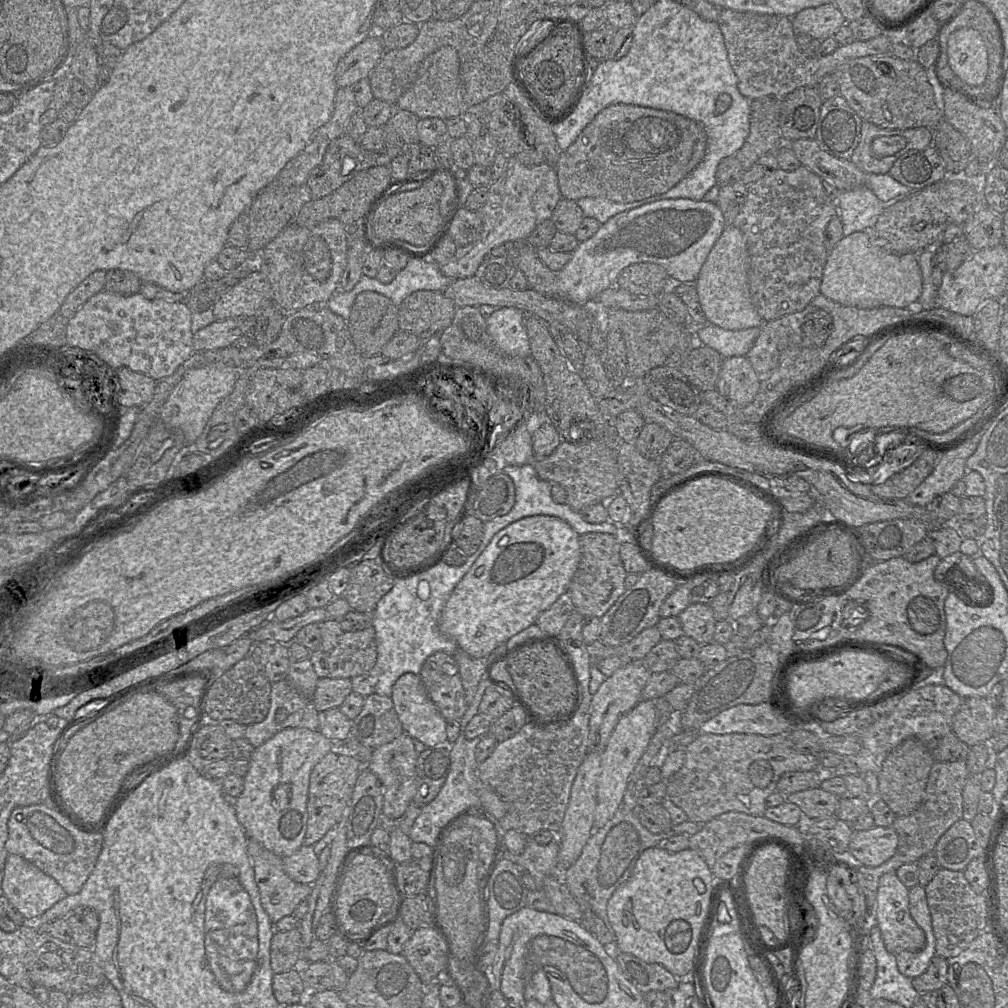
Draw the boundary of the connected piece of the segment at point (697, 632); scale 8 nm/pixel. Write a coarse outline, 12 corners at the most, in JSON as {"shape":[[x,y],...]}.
{"shape":[[691,603],[677,617],[685,636],[714,643],[709,604]]}

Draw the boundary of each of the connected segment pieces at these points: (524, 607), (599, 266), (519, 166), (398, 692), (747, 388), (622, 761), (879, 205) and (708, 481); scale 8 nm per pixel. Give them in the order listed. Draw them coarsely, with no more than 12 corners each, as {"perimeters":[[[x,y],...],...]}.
{"perimeters":[[[535,515],[493,536],[440,633],[487,658],[567,592],[579,534]],[[664,199],[579,243],[555,297],[599,311],[623,269],[695,283],[724,229],[718,205]],[[508,156],[479,210],[480,238],[441,272],[475,276],[484,256],[526,242],[561,199],[555,166]],[[401,675],[391,699],[404,732],[447,744],[446,719],[419,675]],[[746,356],[724,358],[716,390],[738,406],[761,376]],[[641,700],[601,753],[594,830],[622,806],[628,779],[655,733]],[[866,186],[840,191],[843,237],[872,230],[886,204]],[[705,477],[666,497],[651,548],[680,569],[749,554],[772,506]]]}

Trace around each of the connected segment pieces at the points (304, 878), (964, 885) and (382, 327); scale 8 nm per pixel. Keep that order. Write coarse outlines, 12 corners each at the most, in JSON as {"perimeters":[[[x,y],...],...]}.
{"perimeters":[[[313,846],[283,857],[286,874],[312,885],[321,873]],[[963,871],[924,888],[935,954],[956,956],[986,930],[986,898]],[[378,292],[354,300],[347,323],[356,350],[380,354],[399,331],[398,306]]]}

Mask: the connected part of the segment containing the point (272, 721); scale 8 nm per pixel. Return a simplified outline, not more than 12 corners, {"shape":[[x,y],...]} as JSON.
{"shape":[[274,682],[267,716],[247,725],[256,748],[286,728],[319,731],[312,698]]}

